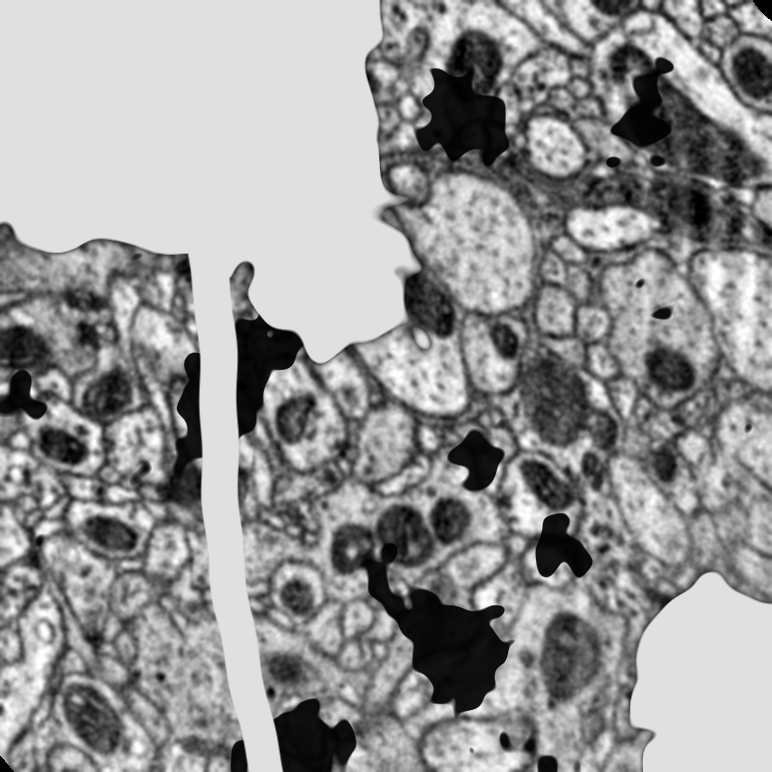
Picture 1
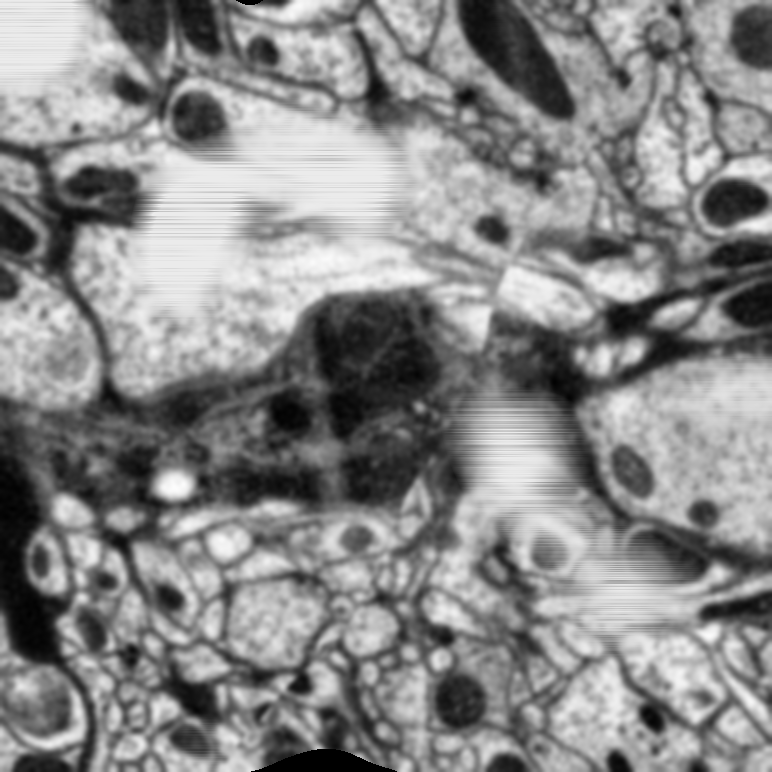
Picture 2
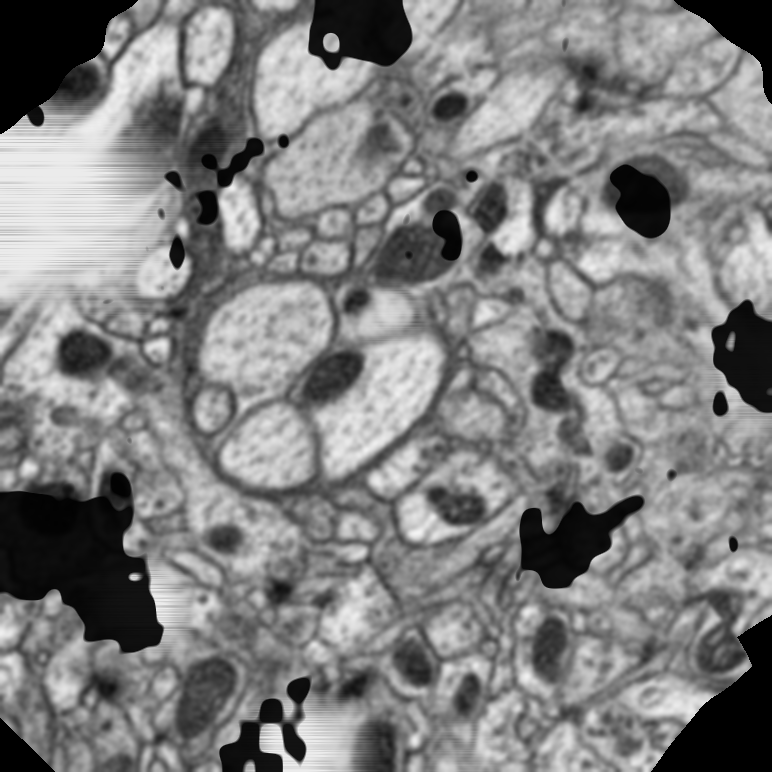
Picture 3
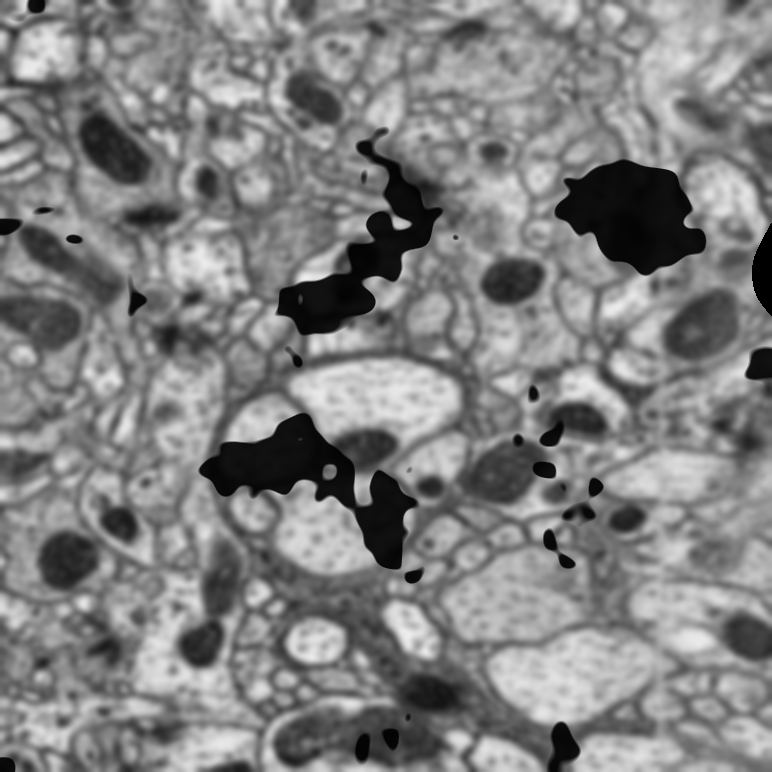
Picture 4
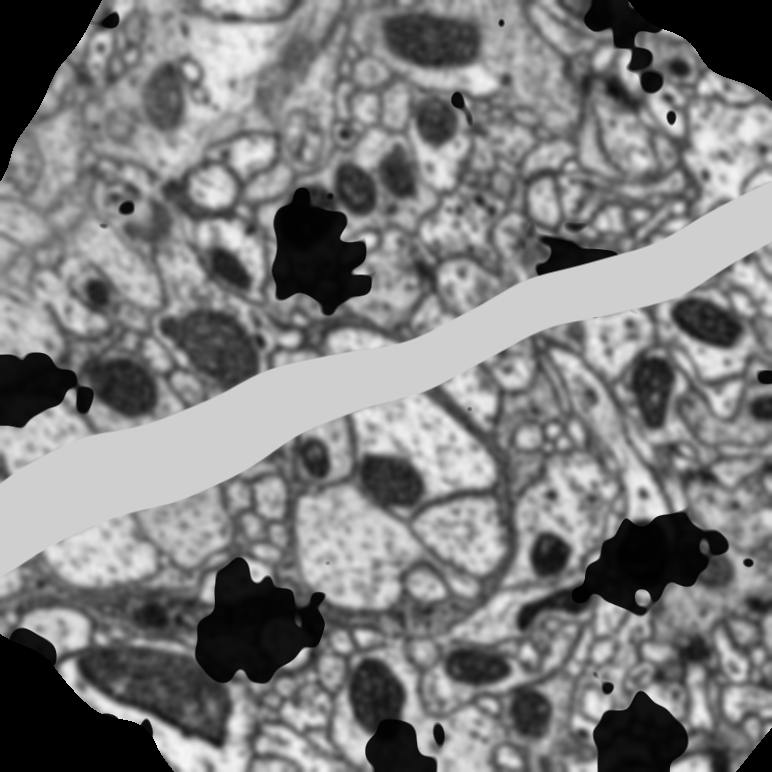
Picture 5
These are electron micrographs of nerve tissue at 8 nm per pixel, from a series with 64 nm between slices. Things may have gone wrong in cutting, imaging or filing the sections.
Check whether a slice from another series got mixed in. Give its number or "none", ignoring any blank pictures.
2

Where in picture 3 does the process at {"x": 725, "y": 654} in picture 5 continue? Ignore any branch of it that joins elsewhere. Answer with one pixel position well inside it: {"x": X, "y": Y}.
{"x": 164, "y": 684}

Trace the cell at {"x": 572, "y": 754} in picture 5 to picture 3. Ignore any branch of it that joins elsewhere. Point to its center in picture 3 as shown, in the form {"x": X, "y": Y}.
{"x": 21, "y": 604}

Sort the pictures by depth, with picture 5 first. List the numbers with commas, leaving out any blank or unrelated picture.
5, 1, 3, 4

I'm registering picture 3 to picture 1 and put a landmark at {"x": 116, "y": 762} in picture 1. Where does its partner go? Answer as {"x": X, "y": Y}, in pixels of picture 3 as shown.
{"x": 756, "y": 586}

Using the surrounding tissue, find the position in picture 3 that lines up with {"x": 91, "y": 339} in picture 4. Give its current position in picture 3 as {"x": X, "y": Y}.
{"x": 224, "y": 644}

